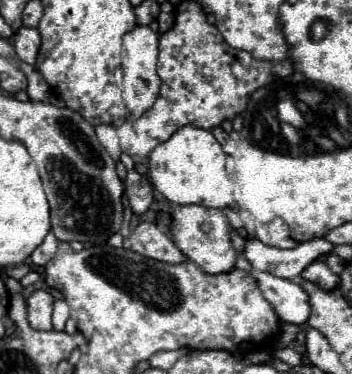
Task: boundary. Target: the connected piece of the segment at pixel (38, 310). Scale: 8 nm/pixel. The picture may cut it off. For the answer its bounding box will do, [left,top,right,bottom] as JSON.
[26,290,54,330]

